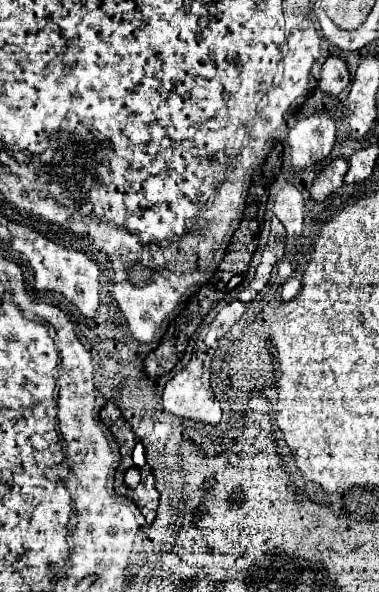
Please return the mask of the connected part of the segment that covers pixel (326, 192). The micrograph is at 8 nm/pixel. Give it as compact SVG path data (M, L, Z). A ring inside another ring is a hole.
M336 158L332 160L314 180L312 188L310 188L310 194L316 202L324 202L332 192L340 190L342 186L342 178L346 176L348 172L348 162L344 158Z

